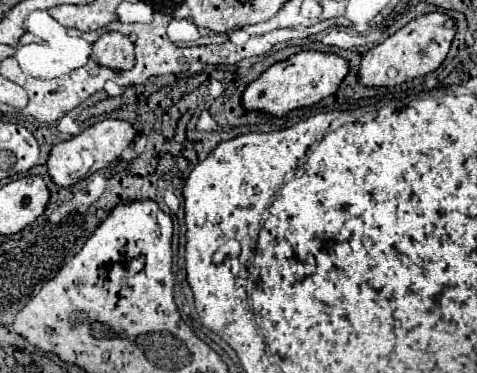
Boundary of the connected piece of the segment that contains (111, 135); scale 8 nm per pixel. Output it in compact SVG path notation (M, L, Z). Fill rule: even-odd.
M107 118L107 120L101 120L89 128L85 128L79 136L71 138L71 140L65 140L65 142L59 142L51 148L49 152L49 160L47 160L47 170L49 170L49 176L51 180L57 184L57 186L73 186L75 180L73 180L73 174L75 174L75 168L79 170L81 168L82 156L92 156L95 158L95 164L91 168L91 172L95 170L101 170L105 168L107 164L115 162L121 152L133 142L135 138L135 130L129 122L125 120L113 120L113 118Z

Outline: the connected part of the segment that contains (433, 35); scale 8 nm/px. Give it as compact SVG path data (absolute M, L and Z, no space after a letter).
M431 12L411 20L385 42L367 50L359 64L359 82L363 86L397 86L407 80L425 76L441 66L447 58L451 40L455 36L455 22L439 12Z

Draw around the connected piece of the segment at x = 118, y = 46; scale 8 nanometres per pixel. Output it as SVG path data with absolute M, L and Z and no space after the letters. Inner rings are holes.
M107 32L93 44L93 58L111 70L131 70L135 66L133 42L119 32Z

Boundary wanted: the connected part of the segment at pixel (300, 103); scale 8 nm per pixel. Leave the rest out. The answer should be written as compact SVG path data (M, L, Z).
M299 52L285 62L273 64L255 82L251 82L241 96L241 104L245 110L251 110L251 112L259 110L269 116L281 118L291 110L317 104L319 100L335 94L335 90L339 88L339 84L347 72L349 72L347 60L337 54Z

